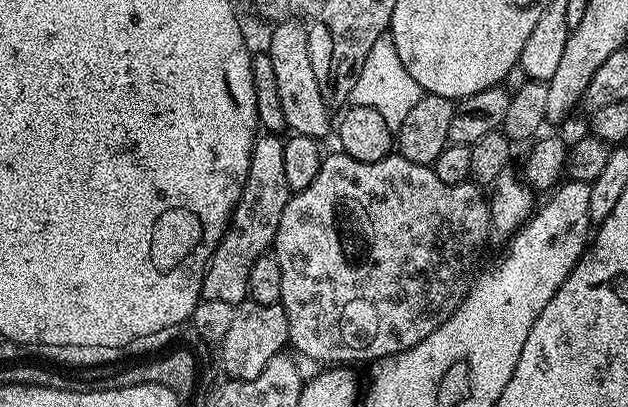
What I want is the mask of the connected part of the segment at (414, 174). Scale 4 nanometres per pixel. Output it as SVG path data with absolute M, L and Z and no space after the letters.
M343 152L335 153L329 158L327 155L321 161L318 176L314 176L314 184L310 184L310 188L293 193L289 197L286 212L282 214L274 243L274 256L282 272L279 305L284 307L288 317L288 340L291 349L296 349L295 353L299 357L309 358L318 364L371 364L378 358L390 358L394 354L414 348L414 344L426 340L426 336L430 336L434 328L441 326L463 304L464 297L468 295L481 269L480 257L484 254L484 245L487 244L488 234L490 235L492 230L492 212L485 191L475 182L469 180L462 184L446 184L438 180L432 166L414 164L398 152L393 152L377 162L363 162L354 160Z

